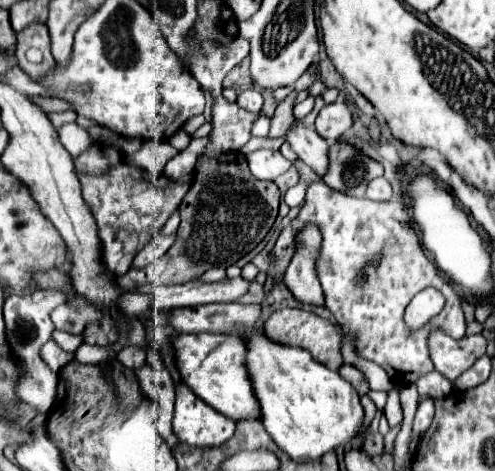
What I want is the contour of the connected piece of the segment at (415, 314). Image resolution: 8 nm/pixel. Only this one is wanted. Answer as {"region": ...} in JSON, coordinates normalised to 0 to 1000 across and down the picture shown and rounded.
{"region":[[[859,611],[822,650],[818,675],[814,675],[818,692],[826,701],[842,701],[842,696],[859,692],[875,671],[883,671],[883,662],[895,654],[895,645],[899,645],[899,633],[891,628],[887,616]]]}

